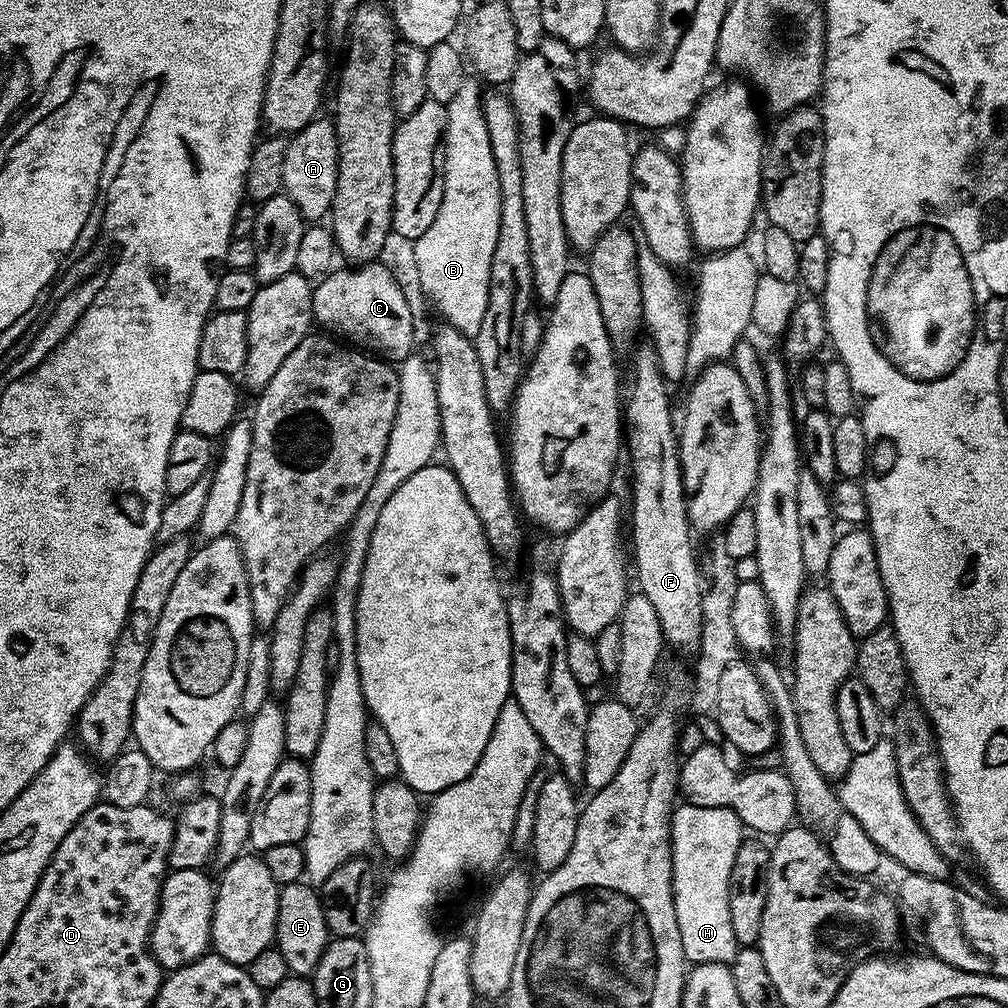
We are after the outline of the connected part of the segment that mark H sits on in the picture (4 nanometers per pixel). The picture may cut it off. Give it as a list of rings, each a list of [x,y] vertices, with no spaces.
[[[684,802],[672,813],[672,897],[678,934],[682,934],[684,959],[689,965],[731,965],[732,959],[736,957],[738,945],[734,938],[734,926],[730,926],[728,887],[732,881],[734,858],[745,836],[746,829],[732,808],[694,806]]]

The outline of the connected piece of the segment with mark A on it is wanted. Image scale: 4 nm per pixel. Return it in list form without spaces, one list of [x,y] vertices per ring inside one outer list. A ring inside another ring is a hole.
[[[331,119],[311,120],[300,132],[287,141],[285,161],[282,165],[283,195],[289,196],[298,206],[305,221],[320,220],[329,215],[338,186],[338,142],[336,125]]]

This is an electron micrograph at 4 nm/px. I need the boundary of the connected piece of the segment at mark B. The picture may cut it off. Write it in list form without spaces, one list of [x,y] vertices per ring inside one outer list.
[[[466,78],[462,82],[462,87],[454,98],[450,98],[448,105],[448,125],[444,135],[444,193],[442,194],[442,206],[438,206],[438,214],[434,217],[434,222],[430,222],[426,234],[418,238],[411,245],[412,260],[416,263],[416,272],[420,275],[420,280],[424,283],[424,292],[436,303],[438,311],[444,315],[443,319],[447,323],[454,325],[462,334],[475,338],[478,330],[482,330],[482,318],[486,318],[486,302],[490,294],[490,262],[494,258],[494,242],[498,242],[498,226],[500,225],[500,187],[498,186],[498,170],[494,166],[494,154],[490,150],[490,134],[486,130],[486,118],[484,117],[484,102],[482,99],[482,87],[479,79]]]

